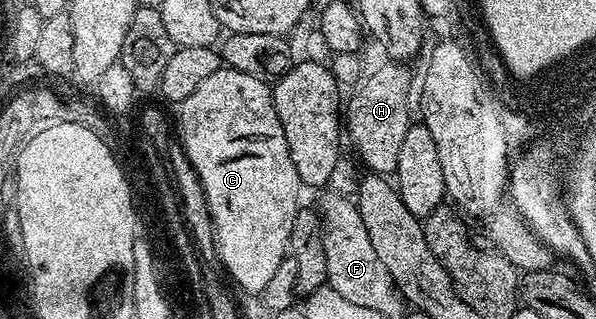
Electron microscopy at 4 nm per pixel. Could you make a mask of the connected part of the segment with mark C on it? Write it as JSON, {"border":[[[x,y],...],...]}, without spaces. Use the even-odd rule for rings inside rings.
{"border":[[[223,66],[205,82],[200,82],[200,86],[196,86],[196,90],[177,105],[176,112],[186,160],[206,195],[217,259],[222,268],[226,267],[227,274],[243,288],[243,293],[261,294],[272,274],[276,274],[276,266],[287,259],[292,218],[296,218],[300,207],[296,166],[292,166],[292,154],[288,154],[288,138],[284,138],[284,126],[280,126],[276,114],[271,85],[252,74]]]}

